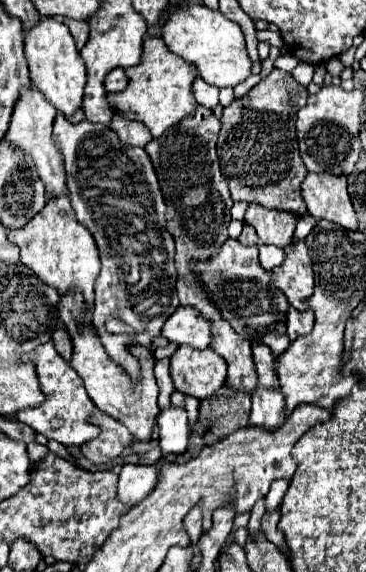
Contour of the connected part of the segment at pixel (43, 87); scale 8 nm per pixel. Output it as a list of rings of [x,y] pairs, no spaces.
[[[41,17],[31,29],[25,29],[25,59],[29,63],[31,83],[41,93],[45,93],[47,101],[55,105],[67,117],[81,107],[83,87],[87,83],[83,59],[77,53],[75,41],[65,23],[53,17]]]

